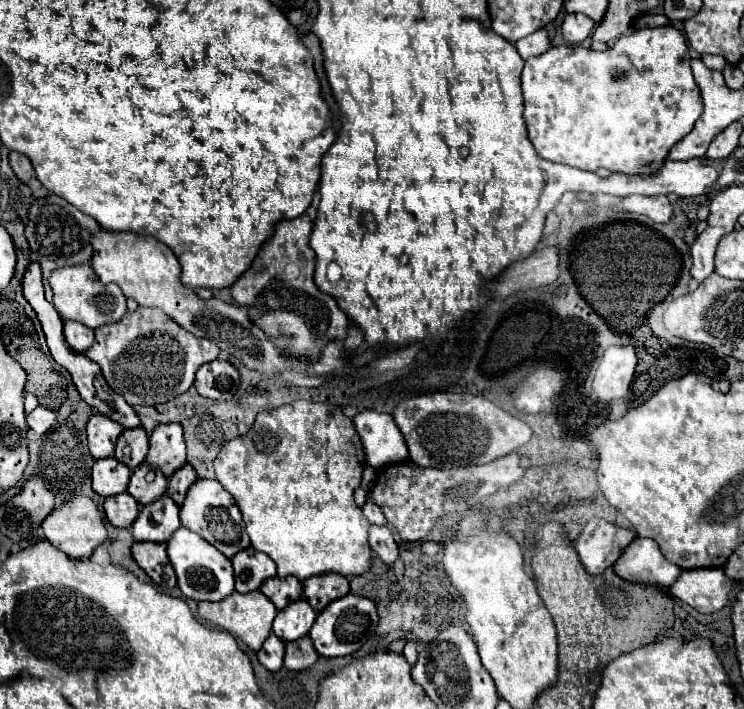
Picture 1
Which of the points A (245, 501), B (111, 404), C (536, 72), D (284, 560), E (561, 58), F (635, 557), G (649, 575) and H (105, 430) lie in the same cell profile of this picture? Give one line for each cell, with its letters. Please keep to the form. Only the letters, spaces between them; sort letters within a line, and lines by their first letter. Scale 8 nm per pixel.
A D
B
C E
F G
H

